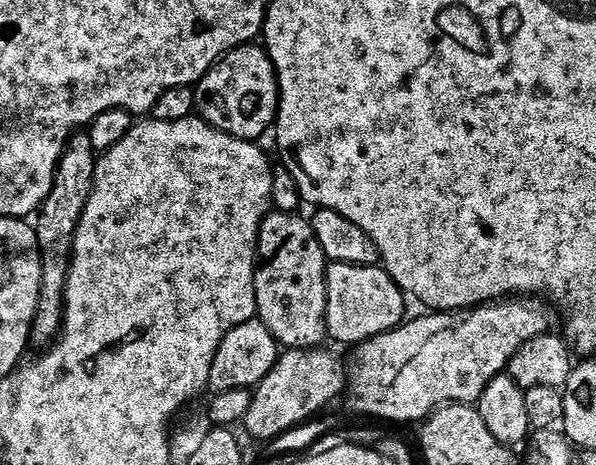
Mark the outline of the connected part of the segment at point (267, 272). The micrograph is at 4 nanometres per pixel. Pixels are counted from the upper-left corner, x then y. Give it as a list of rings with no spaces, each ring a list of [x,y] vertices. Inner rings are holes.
[[[272,210],[267,213],[264,221],[260,225],[260,231],[257,235],[257,251],[258,263],[254,268],[253,290],[256,293],[256,309],[258,319],[266,325],[273,338],[278,343],[278,346],[291,351],[308,351],[310,349],[318,348],[324,344],[323,339],[326,340],[328,336],[328,329],[325,323],[326,315],[326,271],[329,262],[323,255],[323,249],[319,246],[319,241],[315,237],[312,222],[308,218],[301,218],[300,214],[281,213],[277,210]]]

